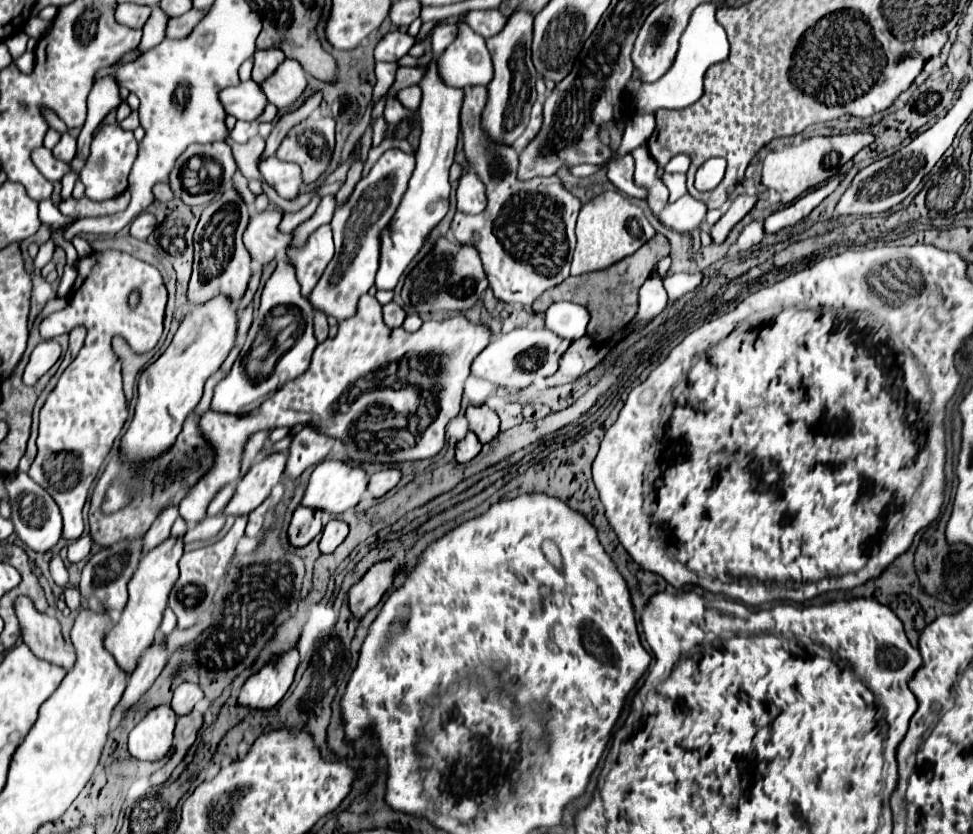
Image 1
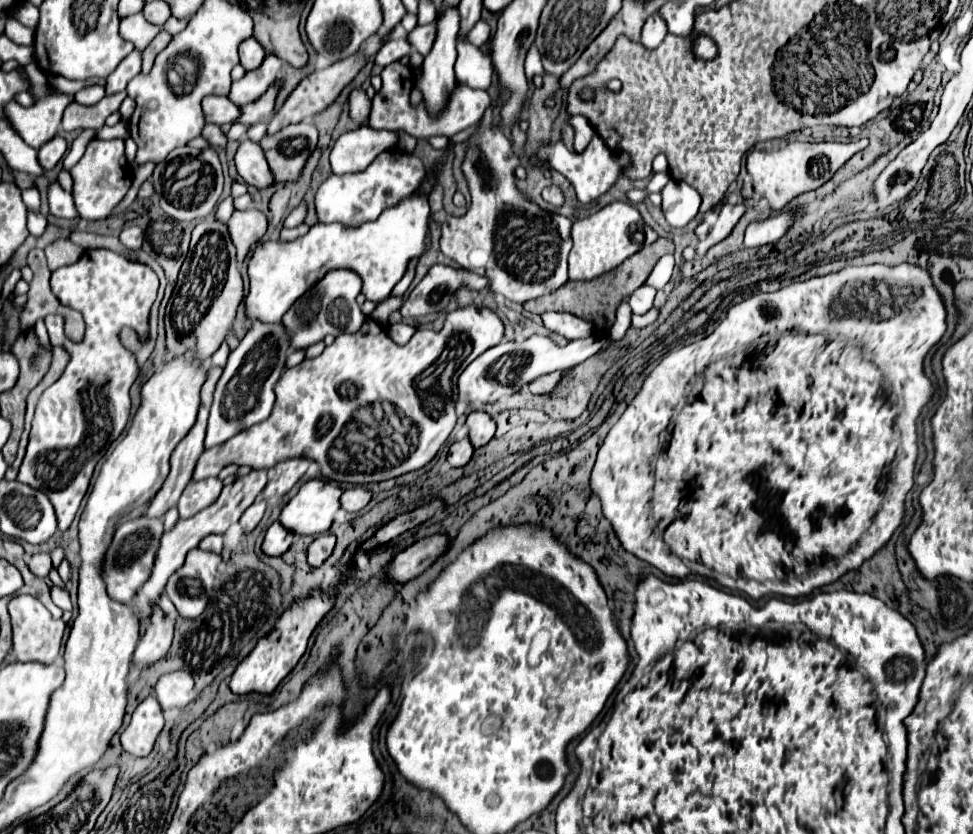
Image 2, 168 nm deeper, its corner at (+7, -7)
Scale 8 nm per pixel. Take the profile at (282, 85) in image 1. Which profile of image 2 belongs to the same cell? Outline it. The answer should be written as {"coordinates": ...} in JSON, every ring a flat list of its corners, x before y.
{"coordinates":[[268,54,260,68,256,68,254,72,246,72,242,80,232,82,232,90,228,94,230,100,234,100,240,106,260,100,268,92,268,88,274,86,274,82,278,80,282,64,284,62,278,56]]}

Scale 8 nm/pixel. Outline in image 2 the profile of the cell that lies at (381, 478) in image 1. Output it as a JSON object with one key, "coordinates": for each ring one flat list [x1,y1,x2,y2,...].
{"coordinates":[[352,486,342,494,342,508,348,512,360,512,372,500,372,492,364,486]]}

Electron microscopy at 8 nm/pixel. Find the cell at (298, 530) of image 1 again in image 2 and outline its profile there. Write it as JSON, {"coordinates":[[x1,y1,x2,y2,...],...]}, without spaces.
{"coordinates":[[274,522,266,532,262,550,268,556,282,556,292,546,292,538,294,536,280,522]]}

